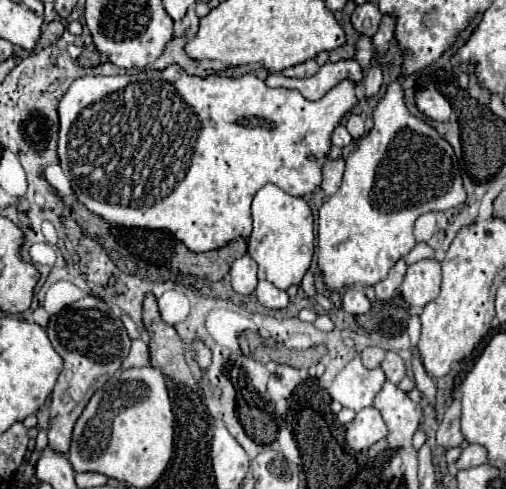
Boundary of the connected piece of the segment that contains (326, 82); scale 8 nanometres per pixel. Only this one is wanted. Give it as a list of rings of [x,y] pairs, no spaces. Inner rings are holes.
[[[340,60],[336,64],[334,62],[324,64],[310,78],[286,78],[284,74],[270,72],[266,76],[266,84],[272,86],[272,88],[278,88],[278,86],[292,88],[292,90],[298,90],[308,100],[320,100],[326,92],[330,92],[344,78],[360,82],[362,76],[364,76],[362,68],[360,68],[360,64],[356,60]]]

